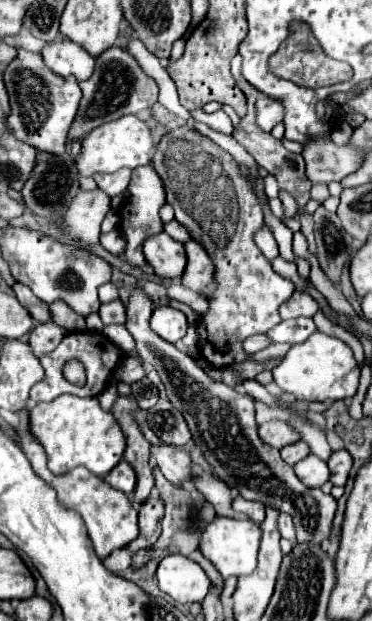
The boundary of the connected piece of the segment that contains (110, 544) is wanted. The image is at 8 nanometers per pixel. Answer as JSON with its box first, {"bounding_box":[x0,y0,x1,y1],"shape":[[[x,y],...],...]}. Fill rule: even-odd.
{"bounding_box":[16,409,138,559],"shape":[[[28,409],[20,411],[20,425],[16,429],[18,435],[18,443],[20,449],[24,451],[24,455],[28,457],[34,473],[44,479],[58,495],[58,503],[64,505],[66,509],[72,509],[76,513],[82,515],[86,529],[88,529],[88,537],[92,539],[94,551],[100,559],[108,557],[114,549],[126,547],[132,539],[138,537],[138,511],[132,507],[130,499],[126,497],[126,493],[122,493],[120,489],[110,487],[104,479],[96,477],[94,473],[90,473],[86,467],[76,467],[72,469],[72,473],[64,473],[64,475],[54,475],[48,467],[46,467],[46,453],[44,447],[36,441],[36,437],[32,437],[30,433],[30,417],[28,417]]]}

